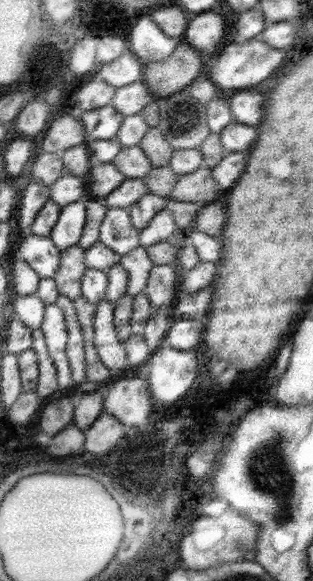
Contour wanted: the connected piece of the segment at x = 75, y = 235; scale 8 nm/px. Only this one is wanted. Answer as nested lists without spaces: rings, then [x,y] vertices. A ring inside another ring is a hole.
[[[82,198],[68,206],[61,207],[58,221],[52,228],[49,238],[62,252],[76,246],[83,234],[87,198]]]

